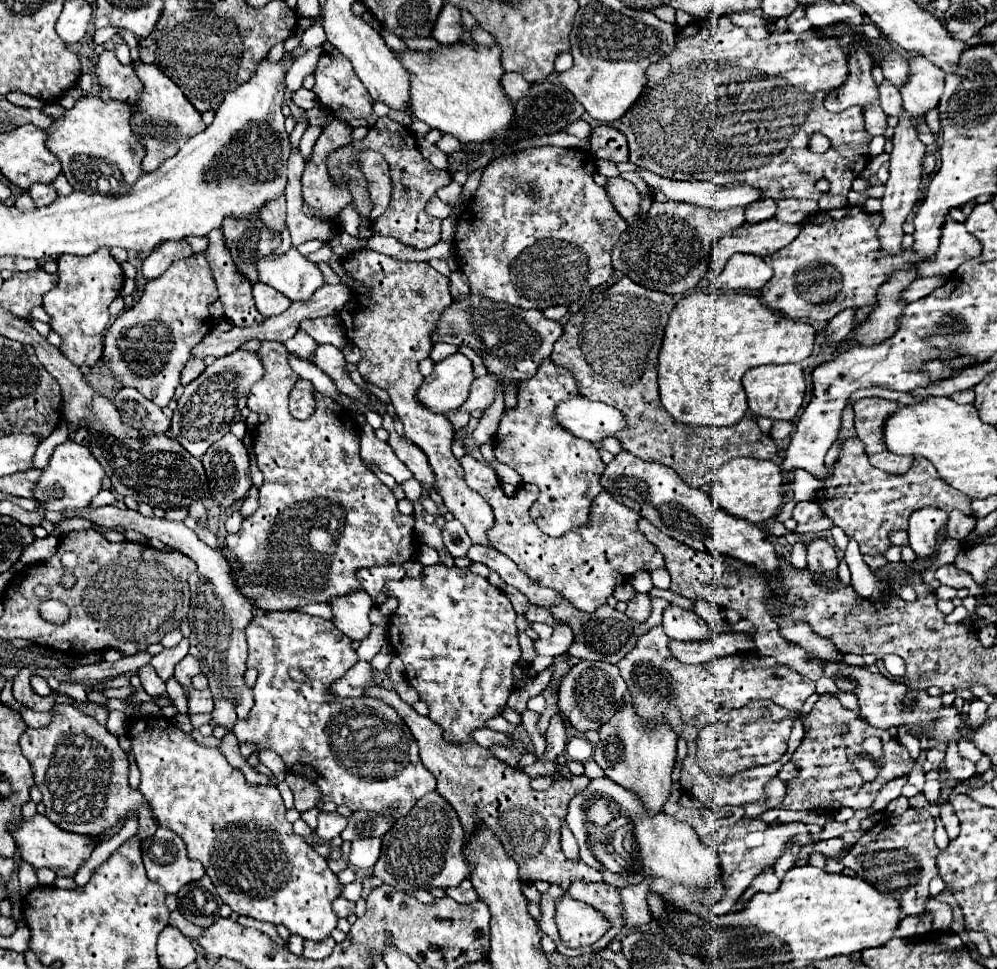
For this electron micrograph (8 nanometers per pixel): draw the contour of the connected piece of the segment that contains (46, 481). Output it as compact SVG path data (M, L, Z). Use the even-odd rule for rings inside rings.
M67 440L65 444L57 446L47 468L43 470L37 488L35 488L35 498L47 502L49 510L71 510L71 508L85 508L101 490L101 482L105 478L105 472L101 464L93 458L89 448L75 444L73 440Z

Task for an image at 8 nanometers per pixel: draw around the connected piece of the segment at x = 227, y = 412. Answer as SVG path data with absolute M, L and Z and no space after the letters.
M235 350L229 356L217 358L205 372L185 386L183 396L171 418L171 434L179 440L189 454L201 458L209 446L225 436L235 422L241 420L241 410L247 406L251 386L265 374L261 358L251 350Z

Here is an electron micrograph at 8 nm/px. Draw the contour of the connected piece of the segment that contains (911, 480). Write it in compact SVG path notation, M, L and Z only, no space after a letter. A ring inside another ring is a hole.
M847 406L843 412L843 424L839 432L839 440L845 440L845 446L839 454L839 460L835 462L833 478L823 484L823 488L817 490L817 502L821 504L823 512L833 520L835 526L843 528L843 532L859 542L861 554L883 554L891 542L889 542L889 532L907 528L907 518L913 510L923 508L923 506L937 506L947 512L951 510L961 510L963 514L971 514L971 498L959 494L957 490L949 488L937 476L937 470L929 460L923 460L921 456L915 456L909 472L901 476L891 476L873 468L865 456L865 448L861 440L855 440L855 430L853 430L853 408Z

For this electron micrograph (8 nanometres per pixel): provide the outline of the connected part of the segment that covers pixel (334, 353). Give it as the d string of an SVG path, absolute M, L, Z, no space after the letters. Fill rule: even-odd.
M319 344L317 350L315 350L315 354L313 354L313 362L315 362L325 374L329 374L329 376L335 380L337 388L339 388L341 392L345 392L345 396L355 396L355 398L359 398L359 400L365 402L365 404L369 402L369 396L367 396L357 384L353 384L353 380L351 380L349 374L345 372L345 358L343 358L341 350L337 350L337 348L331 346L331 344Z

